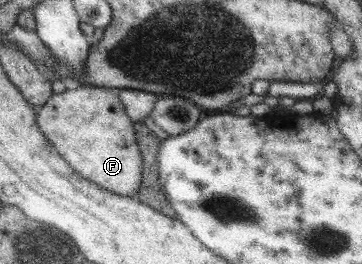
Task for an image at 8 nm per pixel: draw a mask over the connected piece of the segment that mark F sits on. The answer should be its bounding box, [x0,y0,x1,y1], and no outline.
[35,85,142,197]

